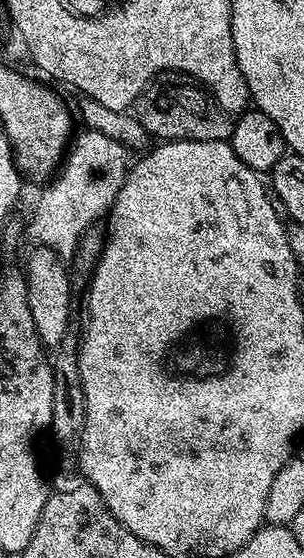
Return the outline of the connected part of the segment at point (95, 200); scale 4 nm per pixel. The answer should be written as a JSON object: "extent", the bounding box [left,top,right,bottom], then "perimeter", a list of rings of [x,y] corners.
{"extent":[26,130,130,258],"perimeter":[[[82,130],[73,137],[71,144],[60,164],[55,176],[45,185],[44,192],[39,196],[32,212],[26,234],[34,240],[35,245],[50,247],[61,258],[73,257],[79,246],[81,235],[89,231],[94,220],[100,219],[111,209],[113,201],[124,183],[130,166],[128,162],[129,149],[120,141],[106,136],[97,130]]]}

